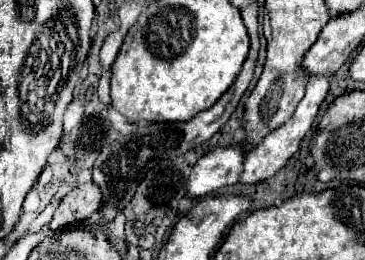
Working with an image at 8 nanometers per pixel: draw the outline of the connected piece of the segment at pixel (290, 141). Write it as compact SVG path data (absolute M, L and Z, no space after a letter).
M312 75L310 77L308 87L306 87L306 95L298 103L292 119L288 123L284 123L280 129L272 131L268 137L264 137L264 141L260 141L260 145L256 145L256 147L252 147L248 151L248 157L244 161L244 173L240 177L242 183L258 183L258 181L264 181L264 179L272 177L298 151L304 135L312 129L312 123L314 123L314 119L316 119L316 115L320 111L322 101L326 99L326 95L330 91L330 79L332 79L332 75Z

